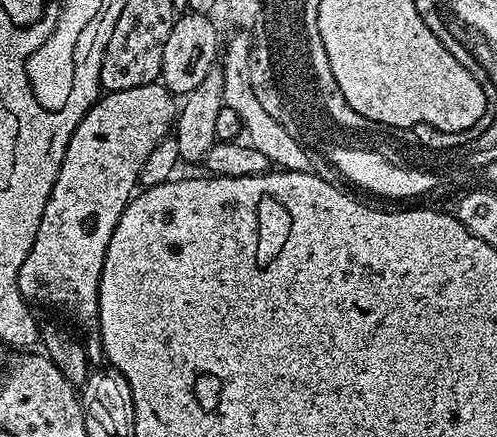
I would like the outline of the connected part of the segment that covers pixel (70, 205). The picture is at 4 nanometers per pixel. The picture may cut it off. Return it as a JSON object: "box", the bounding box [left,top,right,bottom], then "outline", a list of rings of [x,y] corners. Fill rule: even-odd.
{"box":[21,81,176,364],"outline":[[[162,81],[141,84],[141,88],[107,92],[95,101],[71,133],[69,148],[65,148],[65,160],[61,160],[53,192],[49,192],[49,200],[41,216],[33,248],[29,248],[25,264],[21,264],[21,296],[27,299],[28,303],[40,302],[43,306],[52,306],[53,309],[68,314],[83,329],[81,341],[91,364],[104,361],[103,341],[99,331],[99,281],[113,228],[117,228],[121,212],[125,212],[128,202],[136,193],[139,173],[145,160],[149,160],[149,152],[153,152],[159,141],[172,133],[176,113],[176,99]]]}

